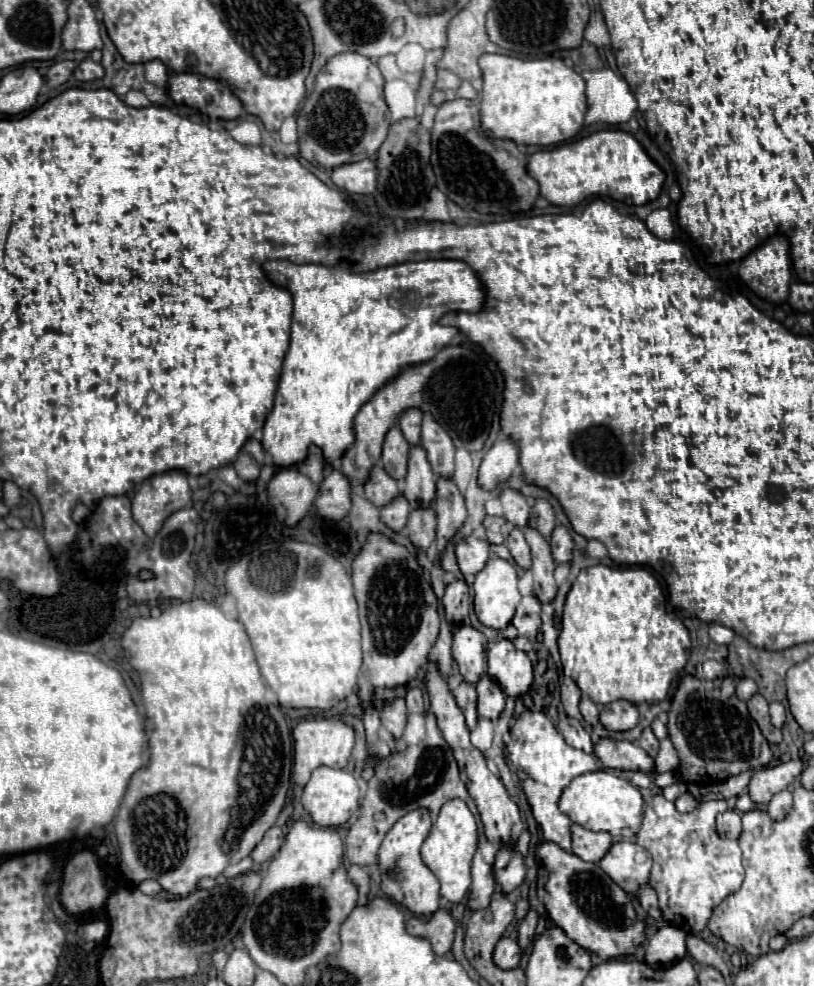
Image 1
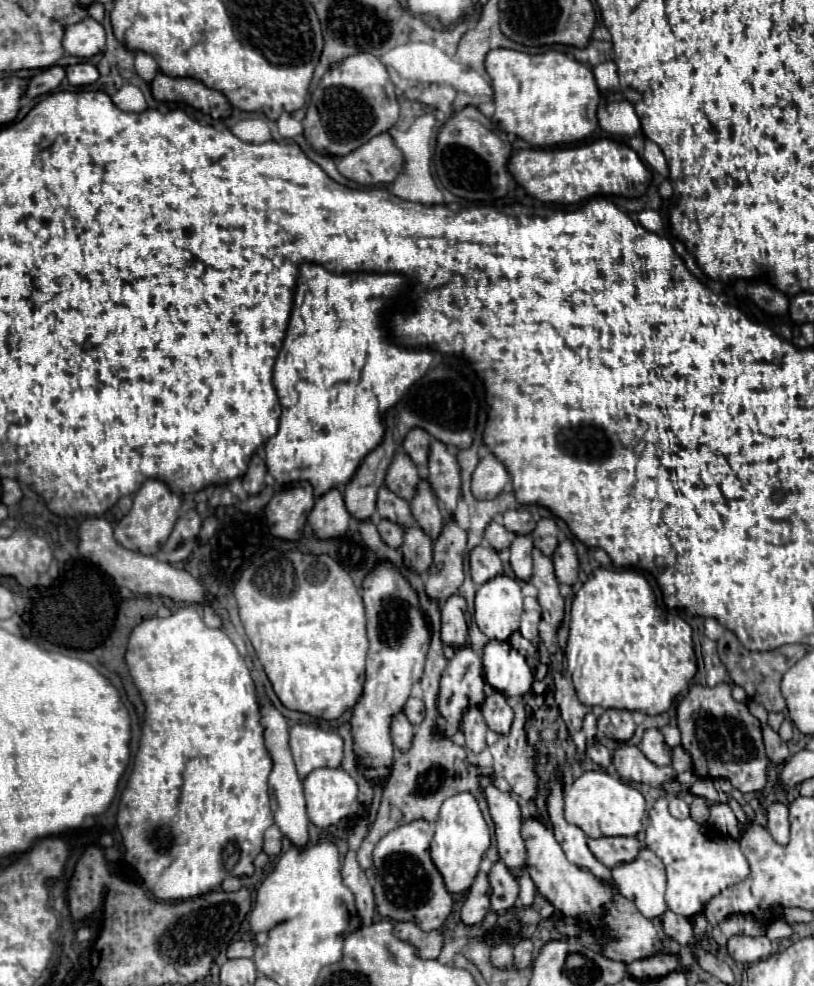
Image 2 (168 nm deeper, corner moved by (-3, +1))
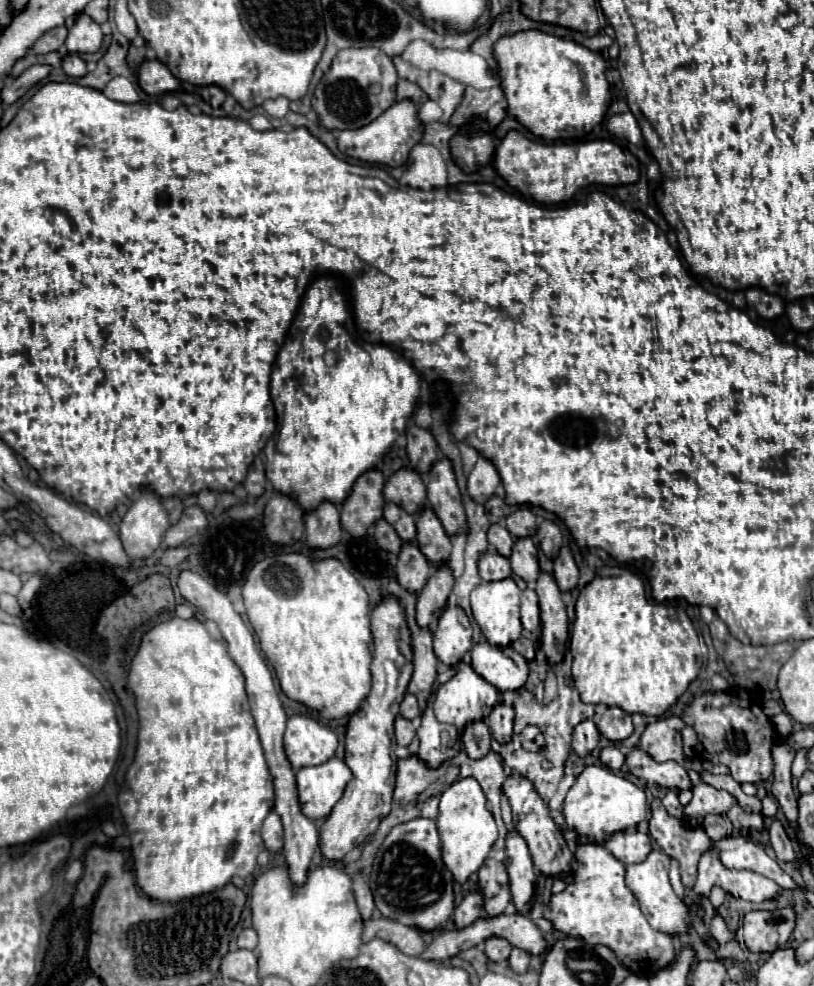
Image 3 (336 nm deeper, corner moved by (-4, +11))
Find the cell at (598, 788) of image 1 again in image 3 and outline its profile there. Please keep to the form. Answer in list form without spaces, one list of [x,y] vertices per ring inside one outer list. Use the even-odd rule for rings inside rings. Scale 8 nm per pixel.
[[[589,765],[579,775],[577,783],[569,789],[565,797],[563,815],[565,815],[565,825],[571,831],[601,843],[613,833],[625,831],[627,827],[635,827],[639,821],[643,821],[647,815],[647,799],[645,791],[633,785],[629,779],[615,775],[607,767]]]

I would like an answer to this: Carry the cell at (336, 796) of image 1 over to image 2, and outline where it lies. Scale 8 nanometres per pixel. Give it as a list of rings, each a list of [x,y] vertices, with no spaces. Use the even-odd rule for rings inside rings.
[[[320,767],[304,779],[304,797],[310,821],[324,829],[352,815],[358,785],[342,767]]]

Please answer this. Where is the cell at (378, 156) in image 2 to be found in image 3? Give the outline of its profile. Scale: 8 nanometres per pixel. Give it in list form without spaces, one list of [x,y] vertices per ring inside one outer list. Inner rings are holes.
[[[411,99],[397,101],[395,105],[391,105],[391,109],[387,109],[387,113],[371,121],[371,125],[365,125],[363,129],[339,131],[337,139],[339,149],[353,159],[361,159],[367,163],[381,163],[389,167],[401,167],[407,161],[411,147],[423,139],[425,125],[419,121],[417,111],[419,107]]]

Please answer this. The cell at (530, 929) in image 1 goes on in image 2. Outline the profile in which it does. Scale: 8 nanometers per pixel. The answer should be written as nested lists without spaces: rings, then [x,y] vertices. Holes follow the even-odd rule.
[[[528,937],[520,939],[520,943],[514,945],[514,961],[516,961],[518,969],[524,969],[524,967],[530,965],[530,961],[532,961],[532,949],[534,949],[534,945],[532,945],[532,941]]]

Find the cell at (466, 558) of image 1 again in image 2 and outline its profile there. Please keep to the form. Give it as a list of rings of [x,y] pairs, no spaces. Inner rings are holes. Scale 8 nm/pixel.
[[[478,545],[470,551],[470,575],[474,585],[482,585],[502,571],[502,561],[492,547]]]

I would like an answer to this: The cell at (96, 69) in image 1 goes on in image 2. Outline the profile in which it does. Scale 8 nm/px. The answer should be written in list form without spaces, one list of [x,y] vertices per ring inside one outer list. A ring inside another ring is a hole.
[[[78,63],[78,65],[66,67],[66,77],[72,85],[78,87],[78,85],[94,83],[100,77],[100,73],[98,73],[96,65],[92,65],[92,63]]]

